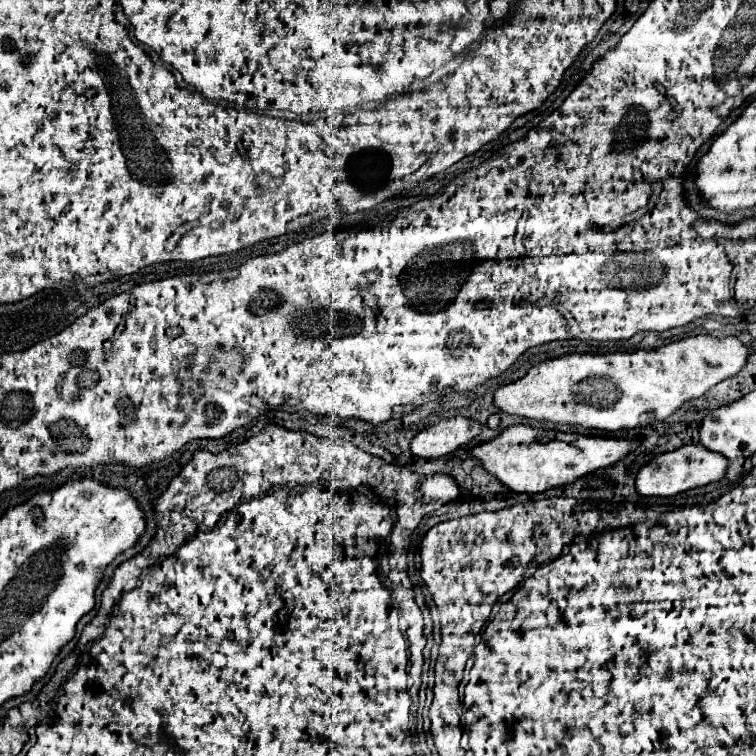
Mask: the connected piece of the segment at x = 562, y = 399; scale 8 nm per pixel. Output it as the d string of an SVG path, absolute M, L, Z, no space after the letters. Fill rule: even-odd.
M693 336L665 344L655 350L609 352L609 354L565 354L533 366L521 380L499 386L493 402L507 414L557 424L599 428L615 432L639 426L639 414L657 412L671 416L687 400L703 396L715 384L745 368L749 348L735 336Z

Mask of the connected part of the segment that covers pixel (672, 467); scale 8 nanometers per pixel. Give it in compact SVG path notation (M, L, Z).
M685 444L673 452L665 452L649 460L637 474L635 486L641 496L677 496L685 490L717 482L727 474L729 460L719 452L709 452L703 444Z

